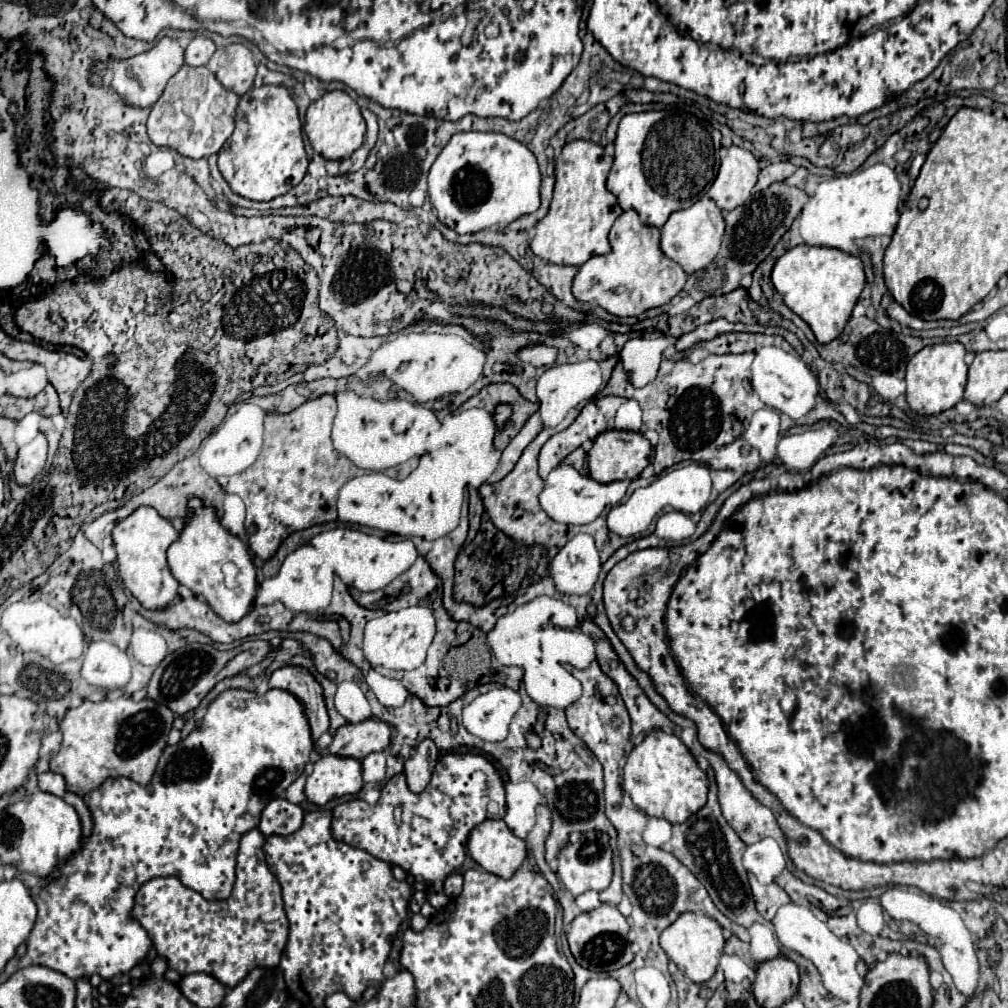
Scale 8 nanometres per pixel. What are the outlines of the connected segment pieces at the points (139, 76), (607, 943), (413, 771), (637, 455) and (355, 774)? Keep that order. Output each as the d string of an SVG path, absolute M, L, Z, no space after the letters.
M163 37L149 53L141 53L137 57L125 59L125 61L117 61L117 59L107 59L103 63L99 63L95 67L95 73L91 77L93 83L103 83L105 75L111 77L111 87L117 89L117 93L121 95L121 99L127 105L135 105L135 107L151 107L163 93L167 81L183 67L183 47L169 37Z
M603 903L601 907L575 917L569 925L567 941L577 963L595 973L609 973L633 961L633 951L629 943L629 923L613 905Z
M429 739L421 741L421 745L415 749L415 755L411 755L407 759L403 773L405 773L407 785L413 793L421 793L429 785L437 759L439 759L439 751L433 745L433 741L429 741Z
M617 429L605 431L593 441L593 447L591 447L589 455L587 455L589 475L599 483L635 479L649 465L651 451L653 451L651 443L641 433L629 433L629 431L617 431Z
M321 755L313 763L313 773L307 777L305 795L315 805L325 805L327 801L343 795L355 795L363 787L361 763L351 757Z

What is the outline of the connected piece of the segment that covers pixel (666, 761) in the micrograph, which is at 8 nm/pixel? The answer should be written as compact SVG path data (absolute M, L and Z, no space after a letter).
M651 731L641 745L633 747L633 751L627 755L625 767L623 767L623 791L631 797L633 805L641 811L645 811L651 817L667 819L669 823L683 823L693 813L697 813L707 803L707 775L699 769L693 755L687 751L687 747L681 743L677 735L667 735L663 731Z

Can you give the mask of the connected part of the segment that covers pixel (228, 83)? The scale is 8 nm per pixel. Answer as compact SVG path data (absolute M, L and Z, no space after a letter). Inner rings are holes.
M237 43L217 49L211 61L207 63L207 67L225 89L237 95L243 95L253 87L257 73L253 53L245 45L237 45Z

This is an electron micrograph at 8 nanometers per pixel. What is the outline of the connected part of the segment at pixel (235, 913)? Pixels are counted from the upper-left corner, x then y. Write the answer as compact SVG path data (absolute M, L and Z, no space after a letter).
M251 829L241 837L237 853L237 881L233 887L233 895L225 901L207 901L197 891L183 887L177 877L151 879L137 891L133 917L137 917L137 921L145 927L149 939L153 941L157 957L165 959L169 969L177 971L181 977L191 973L207 973L225 987L233 989L249 975L249 971L257 967L271 969L279 965L289 933L289 921L283 909L281 885L265 865L263 843L265 835L259 829Z

